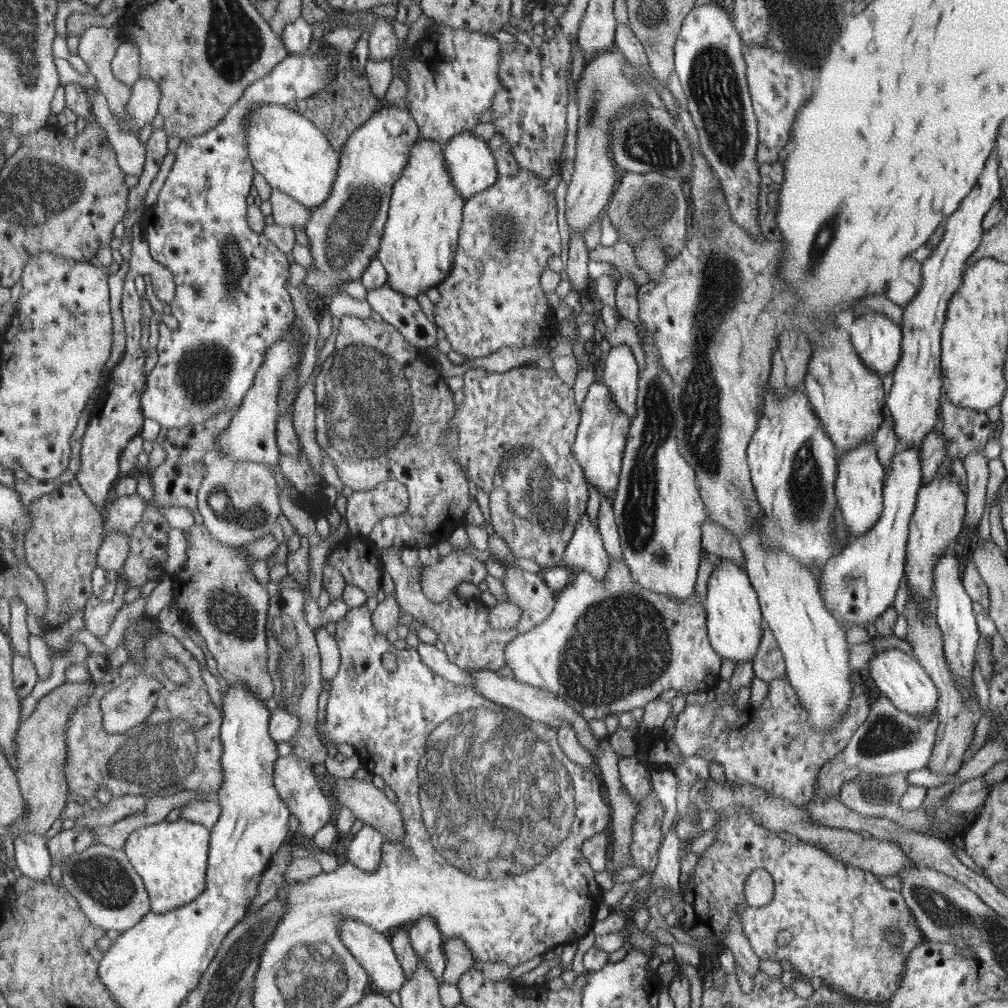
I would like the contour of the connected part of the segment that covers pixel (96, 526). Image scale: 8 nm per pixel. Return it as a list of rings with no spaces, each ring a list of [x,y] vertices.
[[[77,478],[54,488],[50,494],[34,499],[30,506],[32,526],[25,534],[25,561],[37,572],[47,590],[49,608],[43,616],[46,632],[55,626],[59,628],[74,612],[84,609],[90,598],[94,598],[91,576],[97,565],[98,548],[102,544],[102,516]]]

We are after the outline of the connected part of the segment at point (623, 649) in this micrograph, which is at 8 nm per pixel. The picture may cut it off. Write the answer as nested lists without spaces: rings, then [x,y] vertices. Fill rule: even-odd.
[[[609,558],[609,567],[605,574],[605,581],[595,579],[588,571],[574,572],[573,579],[559,592],[556,592],[558,598],[555,600],[555,608],[550,616],[538,627],[534,627],[527,633],[519,633],[514,640],[511,640],[505,648],[506,666],[512,668],[517,681],[531,684],[532,686],[546,689],[552,692],[558,698],[562,698],[568,706],[581,714],[586,720],[603,719],[610,714],[621,714],[622,712],[631,711],[634,708],[644,707],[645,704],[652,700],[658,699],[658,696],[664,690],[674,688],[679,694],[690,697],[695,691],[704,688],[713,688],[717,679],[720,677],[721,656],[713,650],[709,641],[707,631],[707,612],[705,605],[701,603],[699,592],[694,589],[692,596],[686,600],[674,600],[668,595],[658,596],[657,592],[648,590],[638,584],[631,575],[628,565],[624,558],[620,561],[614,561]]]

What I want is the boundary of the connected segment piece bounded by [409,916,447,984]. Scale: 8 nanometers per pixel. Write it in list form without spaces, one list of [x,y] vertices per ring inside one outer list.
[[[429,916],[420,917],[410,926],[409,937],[418,961],[424,961],[439,984],[444,983],[443,974],[447,957],[443,952],[445,942],[436,921]]]

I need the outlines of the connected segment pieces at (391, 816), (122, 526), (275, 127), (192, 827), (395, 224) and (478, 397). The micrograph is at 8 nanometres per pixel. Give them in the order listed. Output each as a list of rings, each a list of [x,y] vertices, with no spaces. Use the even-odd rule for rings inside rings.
[[[328,774],[324,775],[324,781],[338,809],[350,808],[351,812],[354,812],[357,820],[360,820],[364,825],[370,824],[379,829],[387,841],[399,842],[402,841],[401,838],[405,838],[403,814],[400,812],[398,805],[390,802],[386,795],[384,795],[384,791],[376,788],[372,782],[367,783],[354,780],[354,778],[348,780],[342,778],[337,779]]]
[[[138,493],[118,497],[105,513],[105,535],[114,531],[129,534],[136,524],[144,520],[146,509],[145,500]]]
[[[259,104],[247,124],[249,152],[256,170],[272,189],[291,196],[307,209],[323,206],[339,176],[339,153],[316,125],[291,105]]]
[[[161,821],[141,827],[125,841],[124,852],[146,885],[151,911],[156,914],[174,911],[198,899],[207,888],[207,860],[210,858],[211,829],[193,822]]]
[[[419,139],[411,147],[410,162],[392,191],[390,214],[376,257],[386,270],[387,285],[392,290],[416,299],[448,279],[458,255],[465,203],[464,196],[449,175],[444,144]]]
[[[534,363],[513,368],[508,372],[493,372],[484,368],[472,368],[463,374],[463,378],[465,400],[460,407],[456,408],[456,420],[452,419],[451,422],[452,426],[456,426],[460,433],[459,448],[454,450],[454,447],[448,444],[447,436],[443,438],[444,448],[448,449],[452,456],[457,456],[457,463],[464,463],[465,467],[468,467],[469,477],[478,488],[482,488],[491,495],[492,523],[495,532],[507,542],[507,545],[510,546],[513,552],[519,556],[527,557],[528,560],[535,560],[543,568],[561,566],[563,564],[561,551],[566,549],[581,516],[586,513],[585,510],[588,502],[588,484],[586,484],[585,472],[572,452],[575,436],[579,428],[578,422],[580,422],[580,412],[574,406],[572,387],[561,381],[553,368],[539,369]]]

